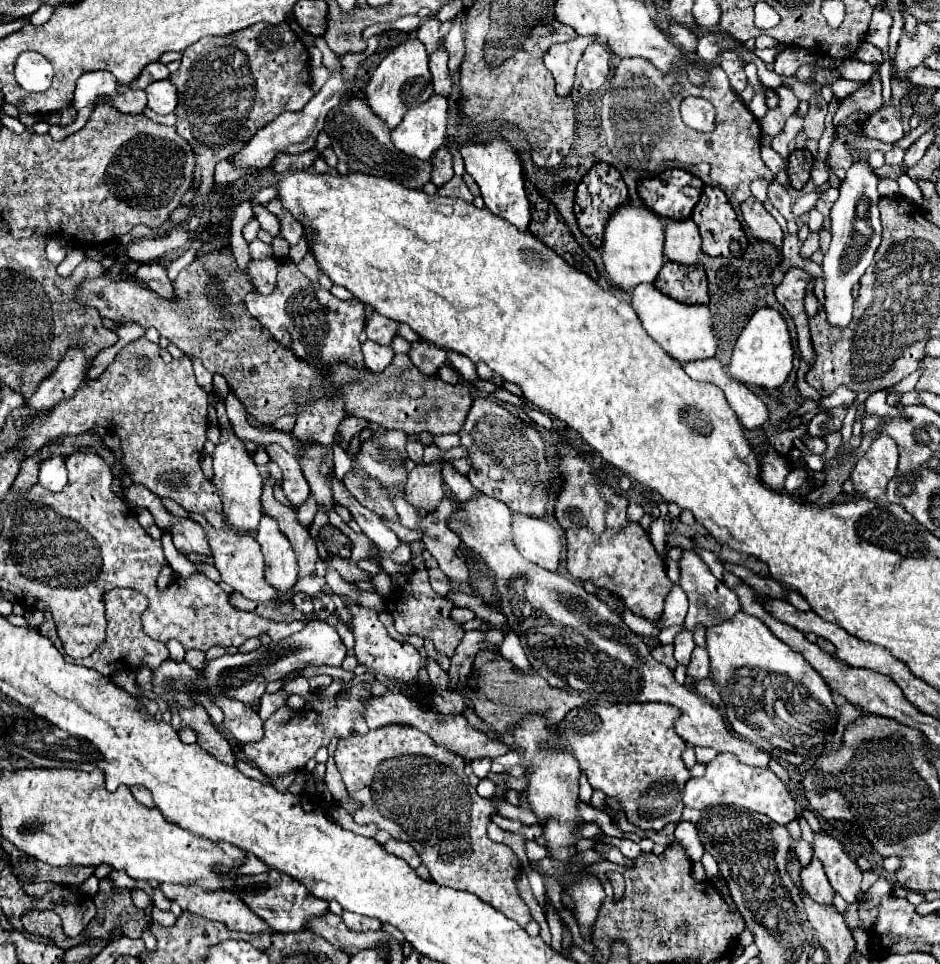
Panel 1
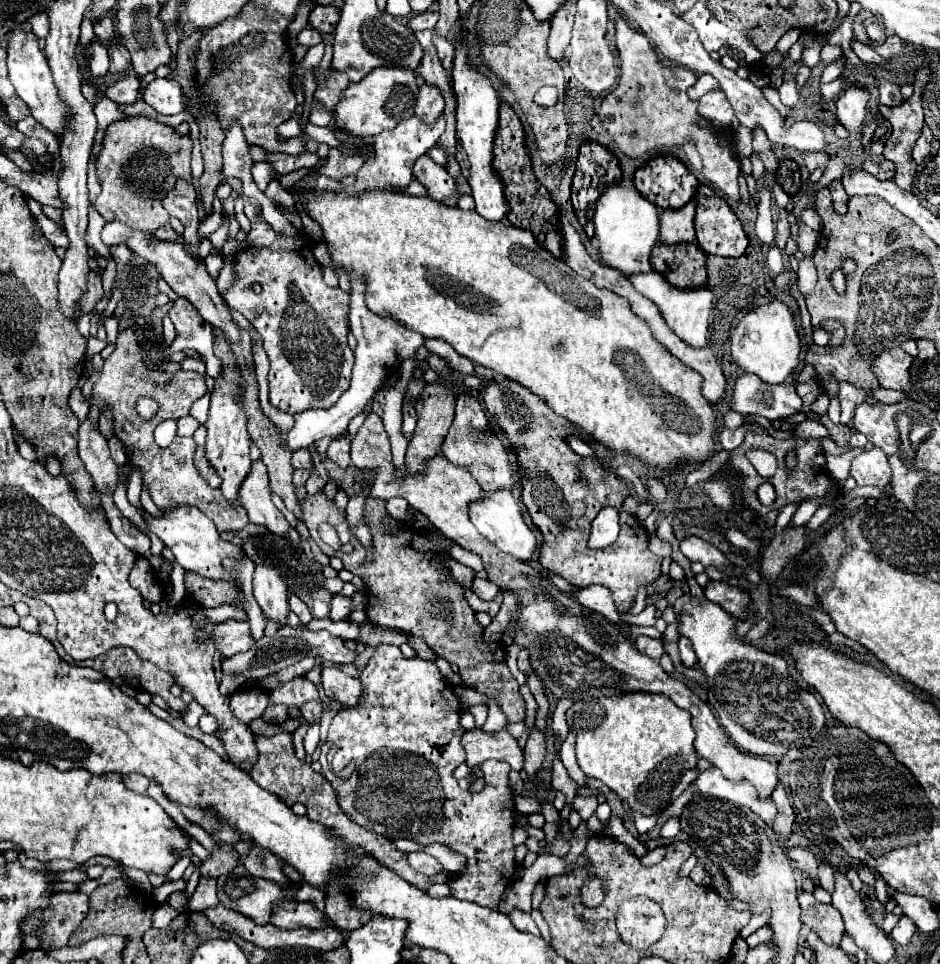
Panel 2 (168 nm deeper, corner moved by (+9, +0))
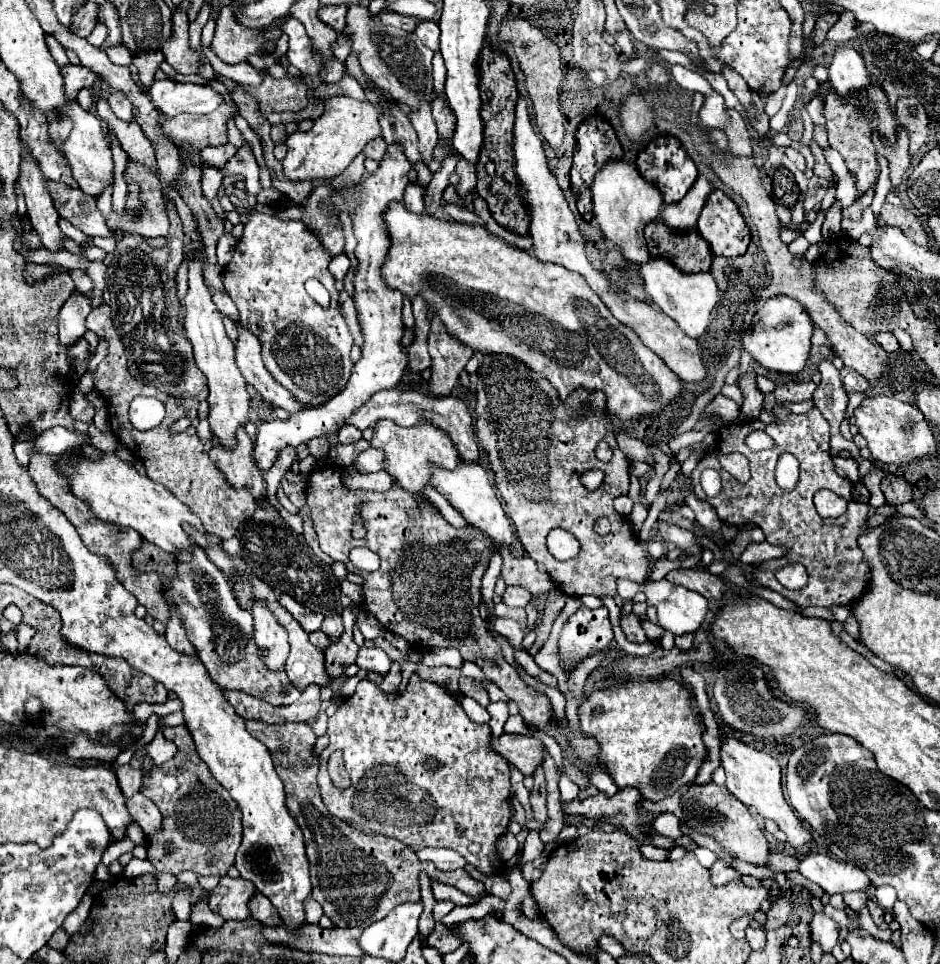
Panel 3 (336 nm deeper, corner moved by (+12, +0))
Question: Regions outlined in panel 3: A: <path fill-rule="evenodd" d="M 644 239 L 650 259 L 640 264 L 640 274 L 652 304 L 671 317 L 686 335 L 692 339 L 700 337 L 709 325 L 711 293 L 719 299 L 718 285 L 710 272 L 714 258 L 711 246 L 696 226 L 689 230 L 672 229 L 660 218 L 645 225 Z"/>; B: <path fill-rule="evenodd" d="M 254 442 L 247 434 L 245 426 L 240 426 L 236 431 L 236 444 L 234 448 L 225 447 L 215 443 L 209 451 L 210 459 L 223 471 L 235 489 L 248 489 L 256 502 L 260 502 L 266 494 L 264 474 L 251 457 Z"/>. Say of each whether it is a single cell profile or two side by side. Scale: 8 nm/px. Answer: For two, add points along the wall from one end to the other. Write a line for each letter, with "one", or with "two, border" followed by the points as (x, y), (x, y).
A: two, border (650, 256), (660, 255), (666, 257), (685, 272), (709, 272)
B: one

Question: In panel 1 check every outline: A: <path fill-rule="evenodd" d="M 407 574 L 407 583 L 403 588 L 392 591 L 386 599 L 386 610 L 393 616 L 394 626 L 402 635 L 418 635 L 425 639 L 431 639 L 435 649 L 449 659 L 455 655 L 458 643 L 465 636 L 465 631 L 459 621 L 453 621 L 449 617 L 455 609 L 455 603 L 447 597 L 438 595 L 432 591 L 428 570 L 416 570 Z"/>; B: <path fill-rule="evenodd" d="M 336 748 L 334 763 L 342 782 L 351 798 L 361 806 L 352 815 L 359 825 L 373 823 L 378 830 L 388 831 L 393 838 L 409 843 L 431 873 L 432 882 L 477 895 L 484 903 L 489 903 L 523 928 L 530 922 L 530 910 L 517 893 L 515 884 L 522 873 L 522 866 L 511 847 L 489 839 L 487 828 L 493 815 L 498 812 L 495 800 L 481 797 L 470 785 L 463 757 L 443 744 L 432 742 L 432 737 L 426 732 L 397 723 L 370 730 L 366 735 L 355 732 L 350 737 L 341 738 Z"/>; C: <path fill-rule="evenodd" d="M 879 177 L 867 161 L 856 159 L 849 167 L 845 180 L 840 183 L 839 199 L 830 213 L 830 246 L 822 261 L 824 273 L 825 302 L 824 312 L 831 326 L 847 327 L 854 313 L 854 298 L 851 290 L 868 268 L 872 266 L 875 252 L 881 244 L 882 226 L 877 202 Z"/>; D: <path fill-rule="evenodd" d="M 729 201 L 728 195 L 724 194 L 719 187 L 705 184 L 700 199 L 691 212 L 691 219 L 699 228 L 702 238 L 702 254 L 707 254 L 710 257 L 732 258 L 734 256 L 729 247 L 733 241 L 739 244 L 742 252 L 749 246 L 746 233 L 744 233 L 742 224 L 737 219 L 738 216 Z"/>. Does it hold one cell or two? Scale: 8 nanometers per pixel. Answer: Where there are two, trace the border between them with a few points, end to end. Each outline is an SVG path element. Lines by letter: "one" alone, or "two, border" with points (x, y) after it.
A: one
B: one
C: one
D: one

